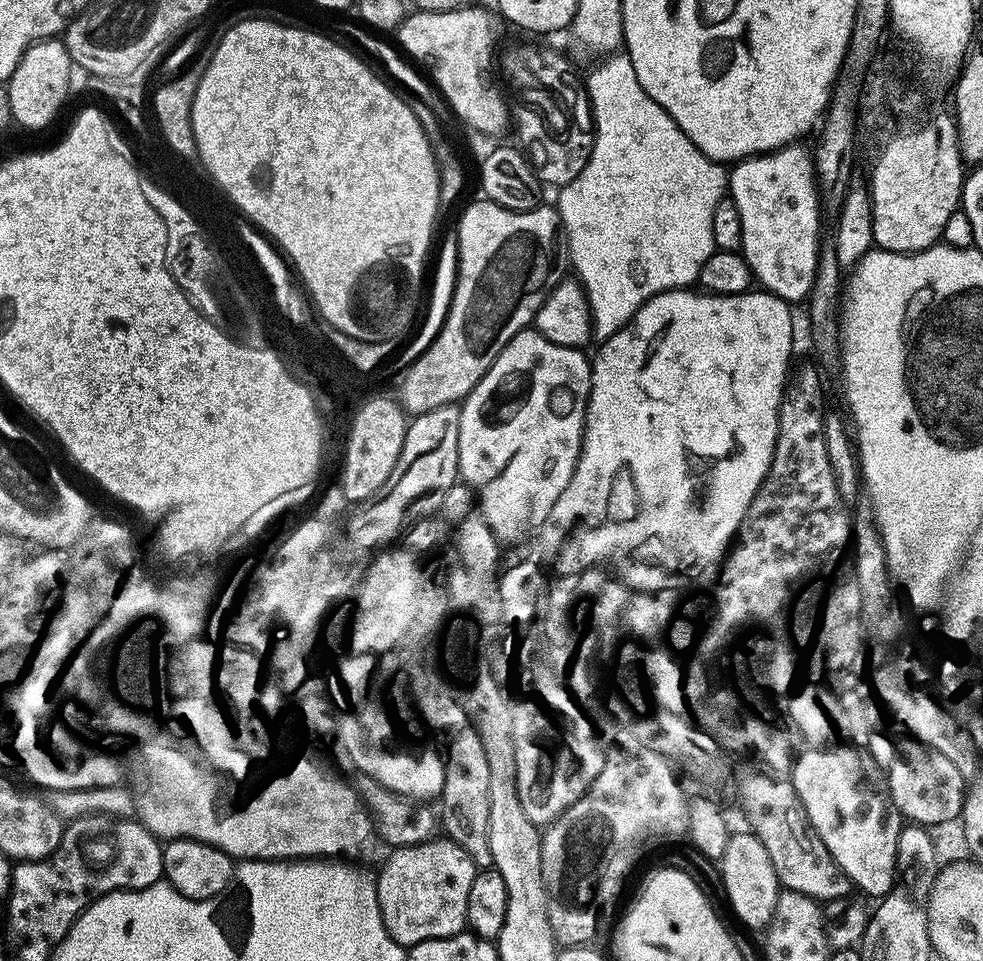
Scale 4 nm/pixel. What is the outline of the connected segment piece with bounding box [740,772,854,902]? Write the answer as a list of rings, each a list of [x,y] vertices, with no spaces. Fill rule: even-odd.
[[[752,772],[740,788],[740,800],[748,818],[747,827],[766,846],[780,883],[787,891],[809,896],[817,902],[837,902],[851,897],[852,879],[834,862],[830,850],[826,850],[826,842],[813,830],[791,779],[779,780],[764,772]]]

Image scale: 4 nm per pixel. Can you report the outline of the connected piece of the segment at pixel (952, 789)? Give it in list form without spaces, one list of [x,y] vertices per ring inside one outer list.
[[[919,742],[899,749],[899,760],[890,772],[892,797],[905,821],[932,829],[942,822],[954,822],[964,814],[966,787],[965,773],[950,758]]]

